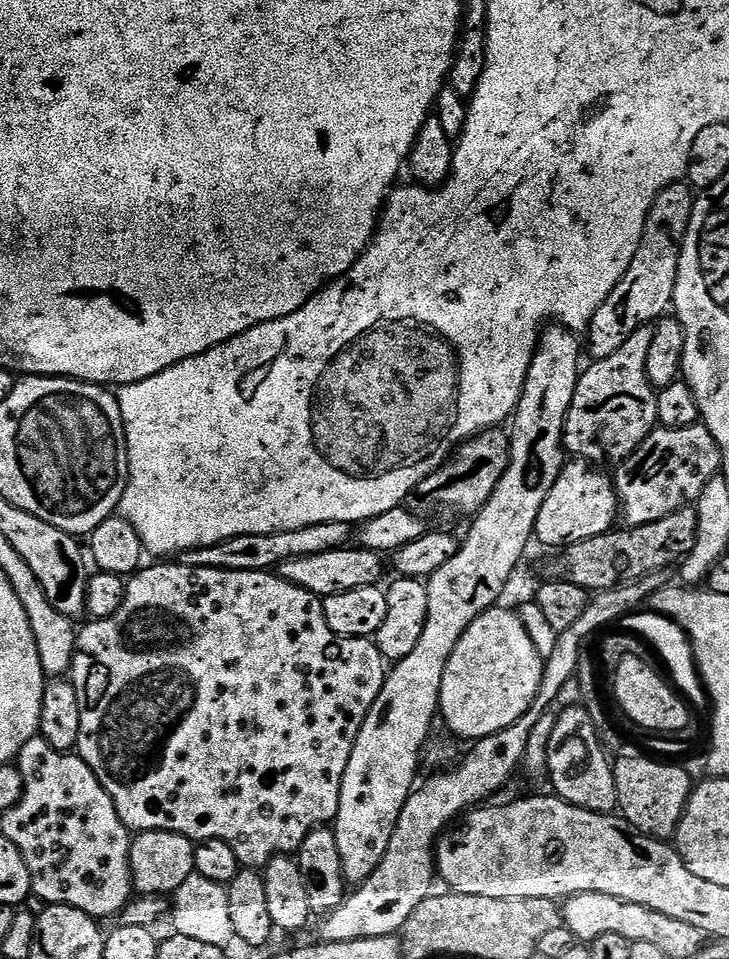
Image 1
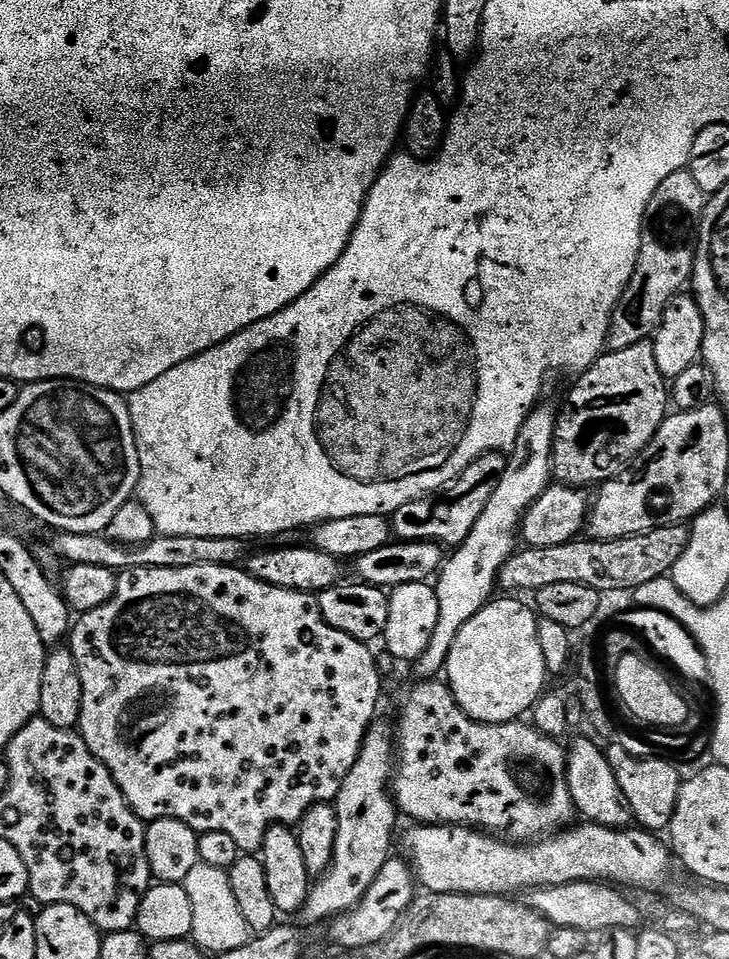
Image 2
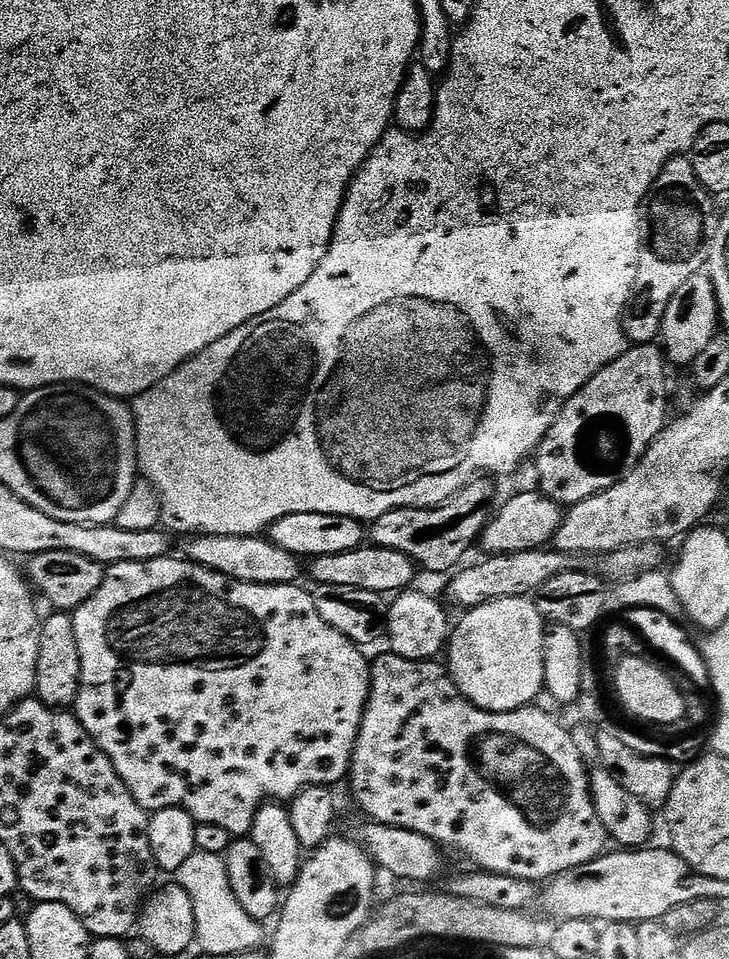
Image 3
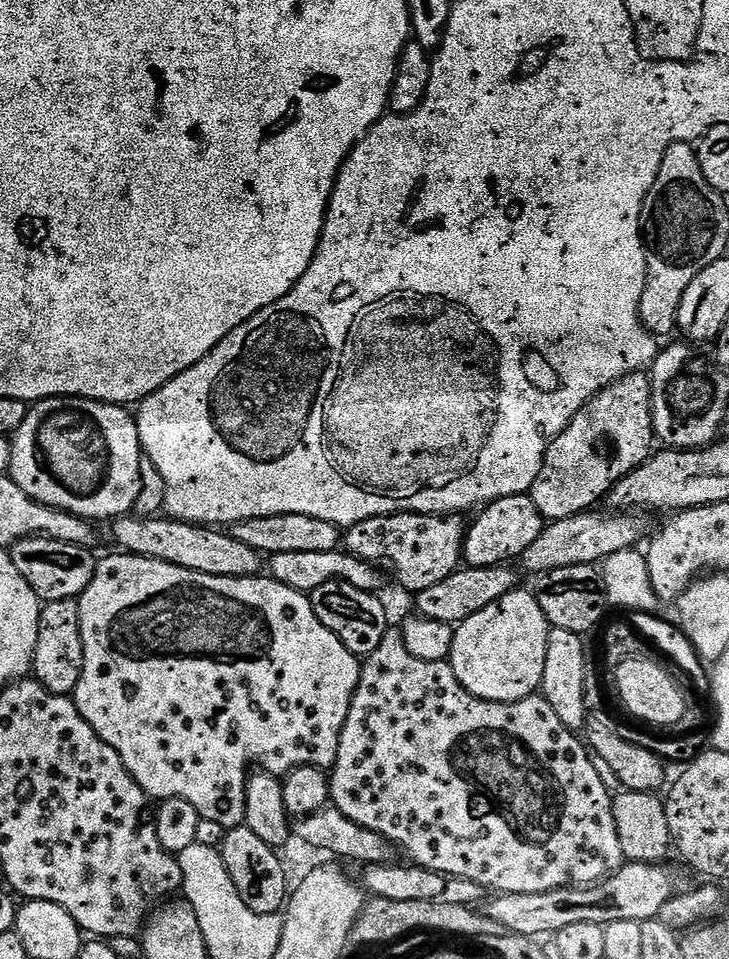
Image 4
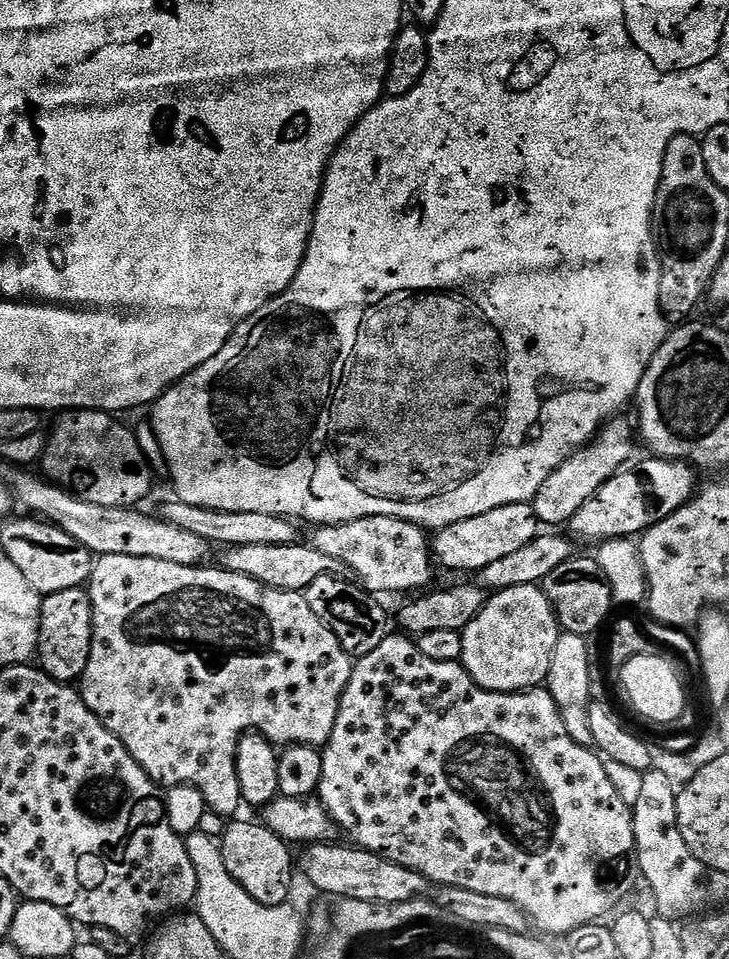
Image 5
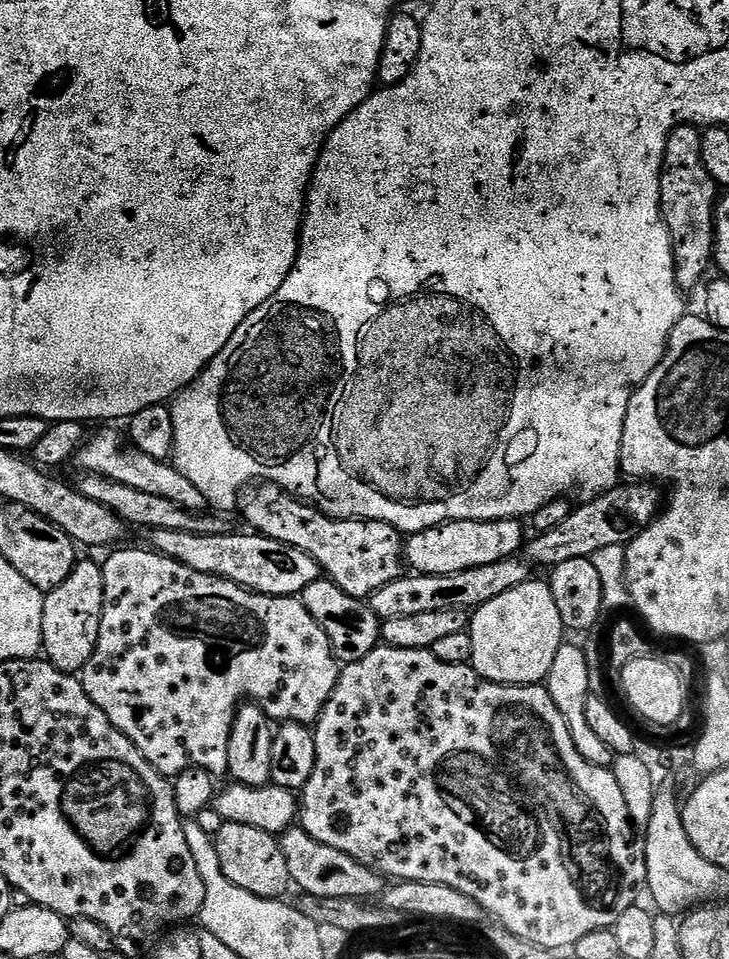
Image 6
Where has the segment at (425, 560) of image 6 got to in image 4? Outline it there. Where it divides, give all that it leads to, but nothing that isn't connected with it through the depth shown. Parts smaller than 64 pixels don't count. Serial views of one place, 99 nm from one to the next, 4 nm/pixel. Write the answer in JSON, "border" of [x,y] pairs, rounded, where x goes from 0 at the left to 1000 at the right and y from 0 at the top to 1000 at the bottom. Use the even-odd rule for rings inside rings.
{"border":[[[728,516],[695,517],[678,521],[663,531],[653,543],[643,545],[636,560],[635,583],[649,592],[671,592],[679,588],[697,588],[702,583],[717,581],[722,569],[737,563],[749,550],[738,528],[733,528]]]}

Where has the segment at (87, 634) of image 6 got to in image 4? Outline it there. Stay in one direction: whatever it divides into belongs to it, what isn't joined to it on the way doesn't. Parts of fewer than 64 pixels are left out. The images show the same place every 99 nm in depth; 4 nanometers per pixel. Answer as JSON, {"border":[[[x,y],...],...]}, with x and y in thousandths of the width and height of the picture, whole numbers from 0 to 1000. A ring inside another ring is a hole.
{"border":[[[67,626],[55,635],[52,674],[47,674],[44,701],[63,719],[81,726],[99,726],[115,698],[112,657],[110,656],[110,628],[103,626]]]}

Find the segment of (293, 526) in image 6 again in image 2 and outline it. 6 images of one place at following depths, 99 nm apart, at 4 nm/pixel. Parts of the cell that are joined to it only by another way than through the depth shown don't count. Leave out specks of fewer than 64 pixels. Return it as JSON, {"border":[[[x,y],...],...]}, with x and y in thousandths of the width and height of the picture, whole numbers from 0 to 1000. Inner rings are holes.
{"border":[[[674,471],[645,482],[645,486],[639,486],[639,490],[619,508],[598,519],[605,519],[605,521],[598,521],[594,526],[587,519],[565,521],[557,528],[536,535],[535,545],[539,560],[549,565],[578,563],[605,569],[616,569],[615,567],[628,569],[639,565],[645,553],[650,553],[650,544],[656,544],[661,532],[667,532],[667,523],[672,523],[672,515],[678,515],[683,503],[689,503],[689,494],[695,485],[695,479],[683,471]]]}

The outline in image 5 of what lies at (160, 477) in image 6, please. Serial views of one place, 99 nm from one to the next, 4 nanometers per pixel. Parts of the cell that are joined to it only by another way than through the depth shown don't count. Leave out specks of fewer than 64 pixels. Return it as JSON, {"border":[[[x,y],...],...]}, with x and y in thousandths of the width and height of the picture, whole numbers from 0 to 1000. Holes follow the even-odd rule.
{"border":[[[95,428],[75,435],[77,443],[64,452],[60,477],[52,488],[60,499],[93,510],[129,528],[180,530],[209,513],[211,497],[187,460],[185,449],[151,430]]]}

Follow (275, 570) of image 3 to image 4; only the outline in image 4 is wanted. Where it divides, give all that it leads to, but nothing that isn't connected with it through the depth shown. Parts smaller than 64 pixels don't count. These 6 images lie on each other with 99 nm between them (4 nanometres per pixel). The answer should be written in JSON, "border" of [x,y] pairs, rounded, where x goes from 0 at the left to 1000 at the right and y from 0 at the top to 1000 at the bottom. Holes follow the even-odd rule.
{"border":[[[185,536],[152,543],[154,559],[166,577],[178,580],[203,580],[207,584],[233,586],[272,599],[294,599],[299,603],[350,601],[358,595],[358,577],[333,565],[326,565],[311,554],[291,548],[257,546],[254,542],[235,540],[199,540]]]}

